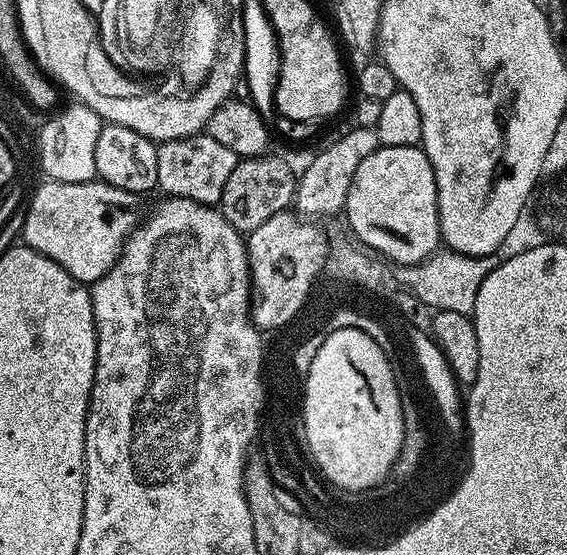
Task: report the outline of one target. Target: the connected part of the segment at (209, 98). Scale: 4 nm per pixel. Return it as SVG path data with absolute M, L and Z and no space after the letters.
M228 21L224 29L224 36L221 37L221 44L218 46L217 57L207 74L207 78L191 94L191 98L175 99L173 96L164 96L162 100L157 100L157 96L145 96L145 92L137 92L139 83L136 80L121 80L117 76L117 66L113 63L101 45L98 36L98 25L94 23L89 28L75 28L71 32L65 32L63 36L49 36L47 46L32 52L33 59L40 65L40 69L46 77L52 78L62 89L70 88L74 92L76 99L85 104L91 110L95 110L101 115L102 121L119 126L127 126L139 134L143 134L147 139L154 142L164 142L167 140L178 140L188 136L198 135L208 125L211 114L223 106L223 102L234 99L233 92L242 83L244 66L244 22L234 24Z

